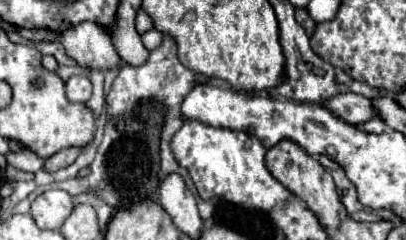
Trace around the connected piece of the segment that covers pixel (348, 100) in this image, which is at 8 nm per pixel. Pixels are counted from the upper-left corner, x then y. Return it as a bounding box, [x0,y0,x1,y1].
[327,94,379,126]

